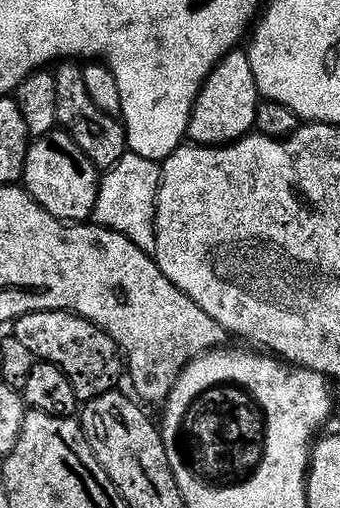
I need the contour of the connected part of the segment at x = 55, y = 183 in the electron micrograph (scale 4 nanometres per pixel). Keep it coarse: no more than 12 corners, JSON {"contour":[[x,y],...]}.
{"contour":[[56,129],[28,146],[21,183],[50,215],[95,214],[100,168]]}

